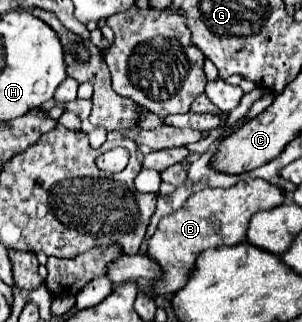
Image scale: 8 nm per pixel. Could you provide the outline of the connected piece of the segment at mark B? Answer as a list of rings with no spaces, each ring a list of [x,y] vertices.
[[[248,179],[236,183],[230,189],[202,189],[190,195],[178,211],[160,219],[156,233],[148,239],[146,255],[154,259],[162,269],[162,277],[158,277],[152,285],[154,293],[170,295],[182,289],[182,283],[186,283],[186,273],[190,273],[194,259],[204,249],[242,243],[246,239],[246,223],[250,221],[250,215],[268,211],[282,203],[284,193],[264,179]]]

